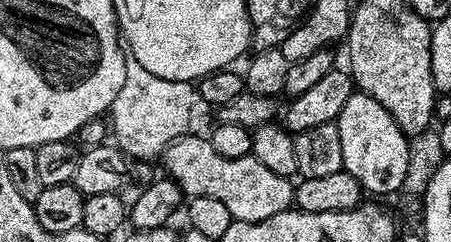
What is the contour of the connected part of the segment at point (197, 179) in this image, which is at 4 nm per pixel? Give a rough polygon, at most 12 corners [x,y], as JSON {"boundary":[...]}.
{"boundary":[[177,137],[167,178],[226,204],[237,223],[283,215],[292,179],[262,161],[222,157],[211,138]]}

